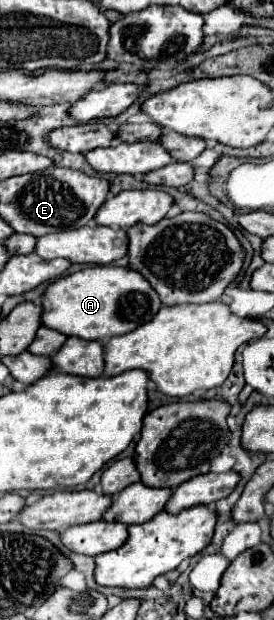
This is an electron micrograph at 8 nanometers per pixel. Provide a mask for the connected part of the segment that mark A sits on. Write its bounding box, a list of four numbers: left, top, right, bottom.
[42,265,162,341]

